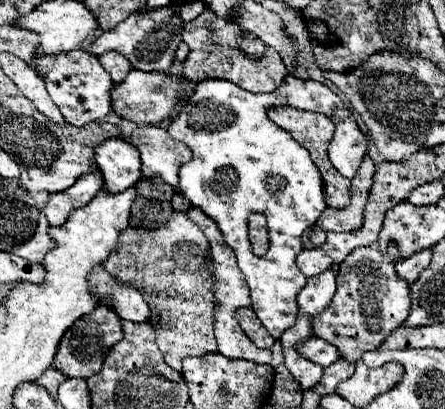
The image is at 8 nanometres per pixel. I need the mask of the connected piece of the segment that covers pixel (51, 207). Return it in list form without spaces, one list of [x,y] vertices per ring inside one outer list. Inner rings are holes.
[[[101,171],[87,173],[87,175],[79,177],[69,189],[53,193],[49,197],[49,203],[43,209],[45,215],[47,215],[47,221],[53,227],[63,225],[67,215],[73,209],[81,209],[83,205],[87,205],[87,201],[91,201],[95,197],[95,193],[99,193],[99,189],[103,189],[103,175],[101,175]]]

